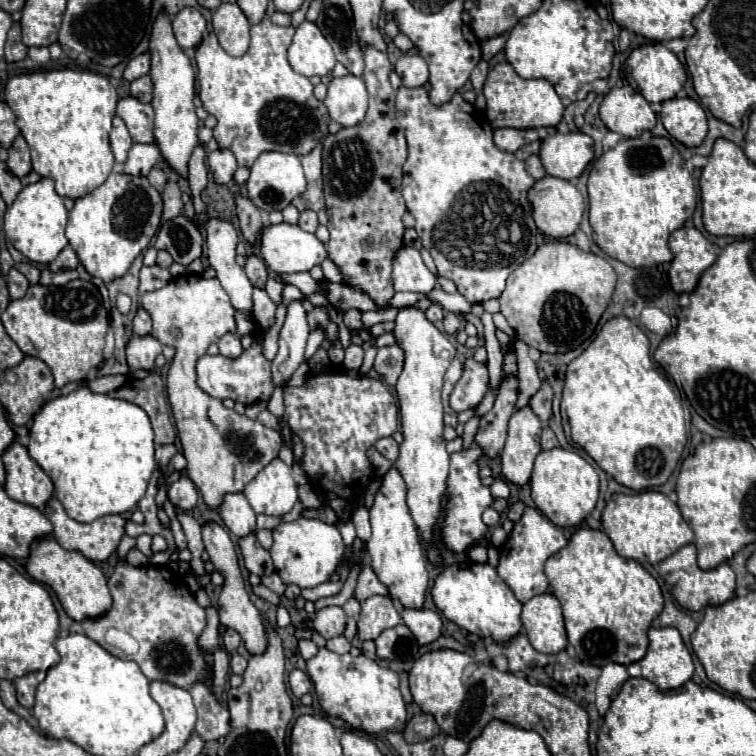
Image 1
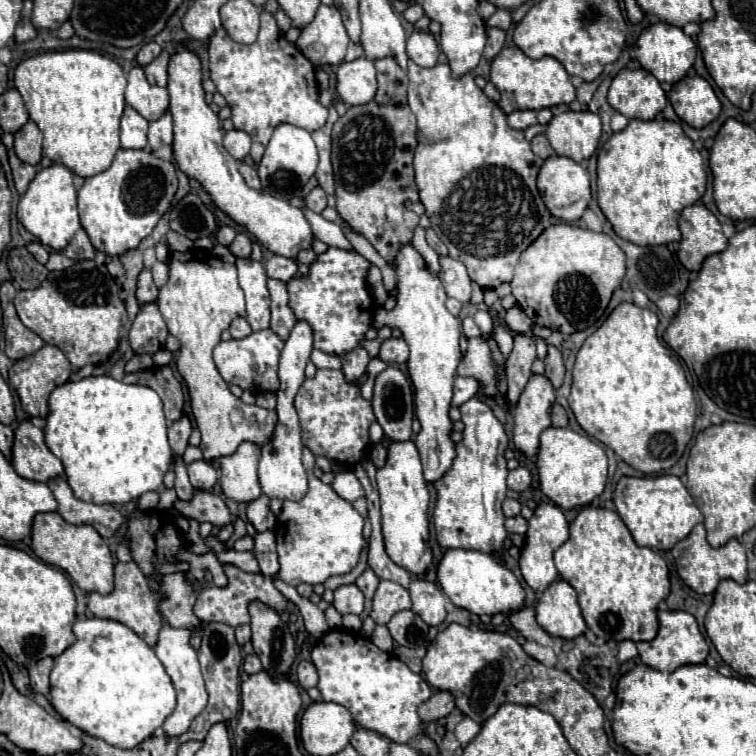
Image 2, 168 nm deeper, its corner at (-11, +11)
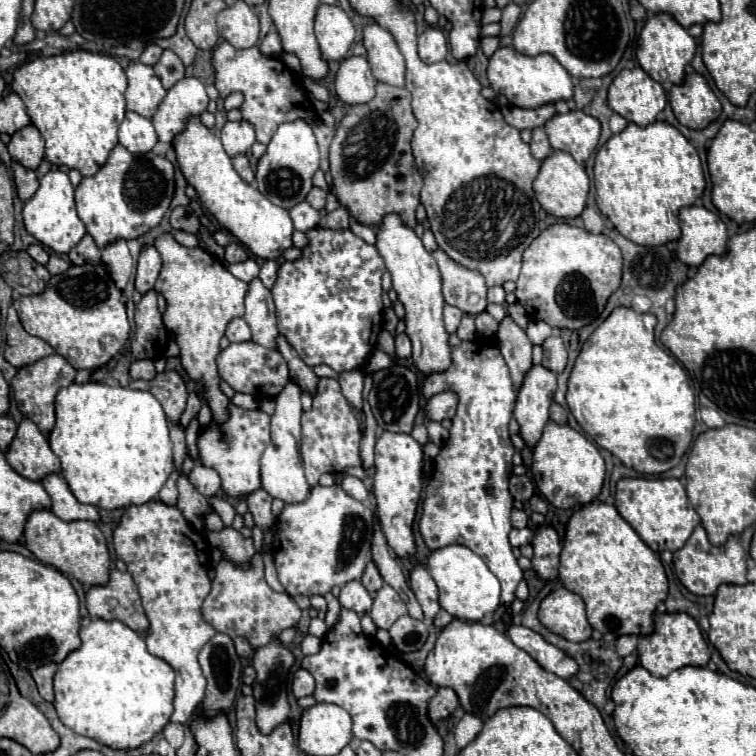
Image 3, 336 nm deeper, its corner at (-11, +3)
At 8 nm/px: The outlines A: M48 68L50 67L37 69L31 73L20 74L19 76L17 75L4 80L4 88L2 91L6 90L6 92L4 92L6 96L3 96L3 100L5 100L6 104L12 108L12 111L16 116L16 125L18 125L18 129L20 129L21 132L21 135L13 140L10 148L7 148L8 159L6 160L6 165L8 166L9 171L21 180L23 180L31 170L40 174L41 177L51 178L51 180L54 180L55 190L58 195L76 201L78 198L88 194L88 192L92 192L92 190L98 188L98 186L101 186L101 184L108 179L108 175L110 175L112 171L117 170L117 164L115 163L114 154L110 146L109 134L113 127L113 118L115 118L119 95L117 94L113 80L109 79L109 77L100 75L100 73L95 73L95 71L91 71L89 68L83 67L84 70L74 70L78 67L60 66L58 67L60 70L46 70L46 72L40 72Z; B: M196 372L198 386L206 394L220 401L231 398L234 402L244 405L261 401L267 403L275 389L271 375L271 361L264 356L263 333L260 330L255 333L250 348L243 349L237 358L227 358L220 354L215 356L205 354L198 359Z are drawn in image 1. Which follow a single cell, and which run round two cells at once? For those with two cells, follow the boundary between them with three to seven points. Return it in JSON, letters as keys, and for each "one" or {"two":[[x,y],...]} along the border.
{"A":{"two":[[21,134],[29,148],[30,163],[33,169]]},"B":"one"}

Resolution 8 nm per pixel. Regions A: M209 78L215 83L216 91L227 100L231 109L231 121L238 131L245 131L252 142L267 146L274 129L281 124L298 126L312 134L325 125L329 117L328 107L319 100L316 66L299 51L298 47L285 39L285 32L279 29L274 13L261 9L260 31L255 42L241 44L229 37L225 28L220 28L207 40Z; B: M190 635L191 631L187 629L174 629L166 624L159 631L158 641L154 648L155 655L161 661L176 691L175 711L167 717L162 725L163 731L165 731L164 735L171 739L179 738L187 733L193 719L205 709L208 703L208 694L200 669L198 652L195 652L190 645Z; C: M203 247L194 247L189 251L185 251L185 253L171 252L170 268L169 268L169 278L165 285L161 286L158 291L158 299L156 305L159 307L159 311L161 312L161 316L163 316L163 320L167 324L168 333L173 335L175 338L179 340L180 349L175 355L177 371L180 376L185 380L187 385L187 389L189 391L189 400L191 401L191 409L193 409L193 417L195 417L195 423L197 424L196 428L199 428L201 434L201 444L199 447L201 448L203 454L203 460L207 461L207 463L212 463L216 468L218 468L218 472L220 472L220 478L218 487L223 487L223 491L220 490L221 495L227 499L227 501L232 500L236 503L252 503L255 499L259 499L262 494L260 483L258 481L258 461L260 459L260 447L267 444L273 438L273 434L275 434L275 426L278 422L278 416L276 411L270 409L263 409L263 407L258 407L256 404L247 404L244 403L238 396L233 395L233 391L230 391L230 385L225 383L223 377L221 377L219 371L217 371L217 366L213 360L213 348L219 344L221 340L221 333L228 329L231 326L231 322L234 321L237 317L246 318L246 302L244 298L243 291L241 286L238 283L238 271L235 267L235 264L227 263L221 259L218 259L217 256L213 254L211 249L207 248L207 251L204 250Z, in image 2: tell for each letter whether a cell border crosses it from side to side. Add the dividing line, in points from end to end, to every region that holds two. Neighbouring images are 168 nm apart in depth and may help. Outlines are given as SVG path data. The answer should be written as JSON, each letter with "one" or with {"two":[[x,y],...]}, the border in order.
{"A":"one","B":"one","C":{"two":[[259,448],[252,442],[245,441],[234,452],[226,456],[220,456],[214,463]]}}

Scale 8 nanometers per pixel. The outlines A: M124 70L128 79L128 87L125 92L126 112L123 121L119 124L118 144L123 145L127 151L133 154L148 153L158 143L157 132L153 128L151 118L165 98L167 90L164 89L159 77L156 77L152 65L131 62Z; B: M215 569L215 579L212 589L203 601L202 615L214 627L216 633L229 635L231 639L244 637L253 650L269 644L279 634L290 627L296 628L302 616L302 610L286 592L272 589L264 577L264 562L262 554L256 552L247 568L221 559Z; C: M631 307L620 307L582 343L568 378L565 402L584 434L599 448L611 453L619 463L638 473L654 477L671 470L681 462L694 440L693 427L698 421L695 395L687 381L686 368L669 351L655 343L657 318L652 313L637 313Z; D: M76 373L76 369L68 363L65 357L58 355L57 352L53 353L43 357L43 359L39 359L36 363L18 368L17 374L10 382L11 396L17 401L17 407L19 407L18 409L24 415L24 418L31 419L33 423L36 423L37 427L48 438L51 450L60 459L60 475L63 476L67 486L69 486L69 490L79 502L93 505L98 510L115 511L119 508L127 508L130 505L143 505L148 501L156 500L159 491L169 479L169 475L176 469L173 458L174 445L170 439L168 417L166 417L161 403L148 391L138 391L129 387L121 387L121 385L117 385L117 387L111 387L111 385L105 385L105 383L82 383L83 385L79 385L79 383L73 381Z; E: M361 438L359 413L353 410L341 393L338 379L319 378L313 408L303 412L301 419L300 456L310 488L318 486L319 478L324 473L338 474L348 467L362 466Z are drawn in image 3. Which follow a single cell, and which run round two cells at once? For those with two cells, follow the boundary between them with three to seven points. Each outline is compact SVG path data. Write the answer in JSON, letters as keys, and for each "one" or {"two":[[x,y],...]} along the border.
{"A":{"two":[[126,110],[138,112],[150,119]]},"B":"one","C":"one","D":{"two":[[73,382],[61,388],[55,395],[55,422],[47,437]]},"E":"one"}

